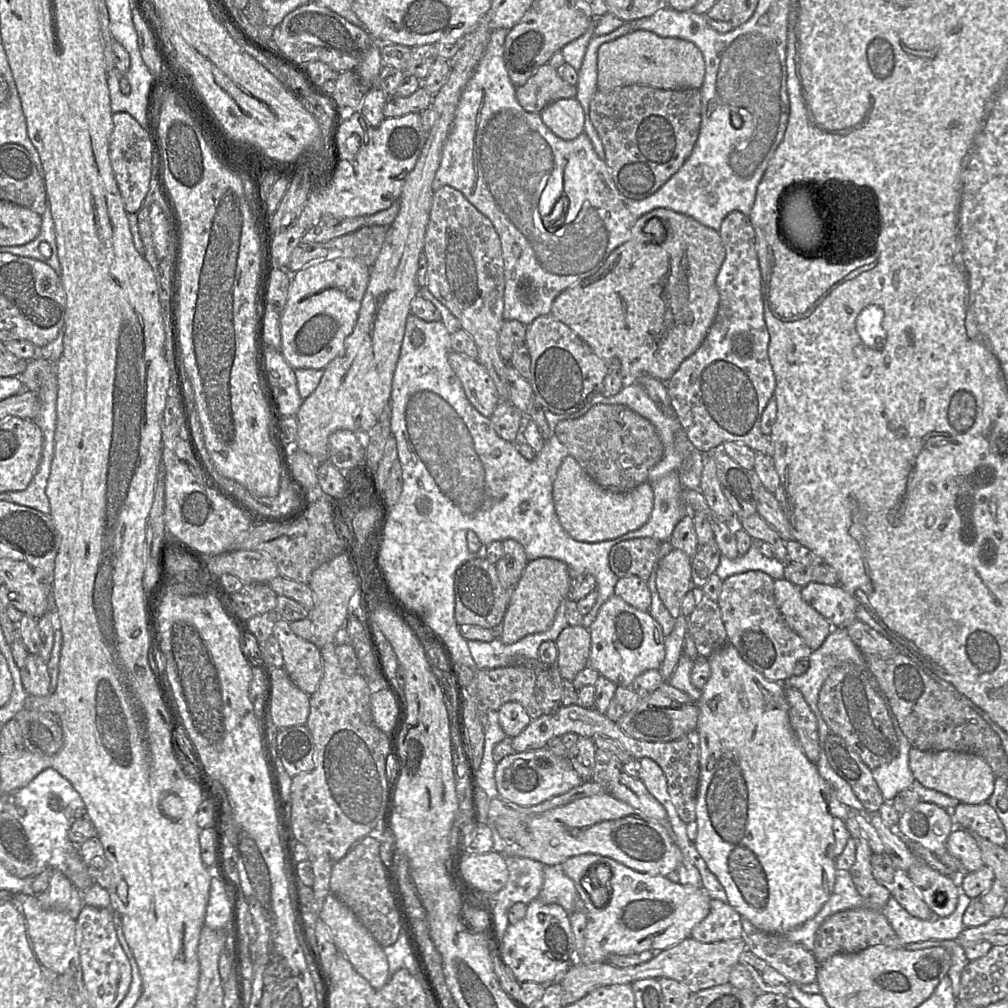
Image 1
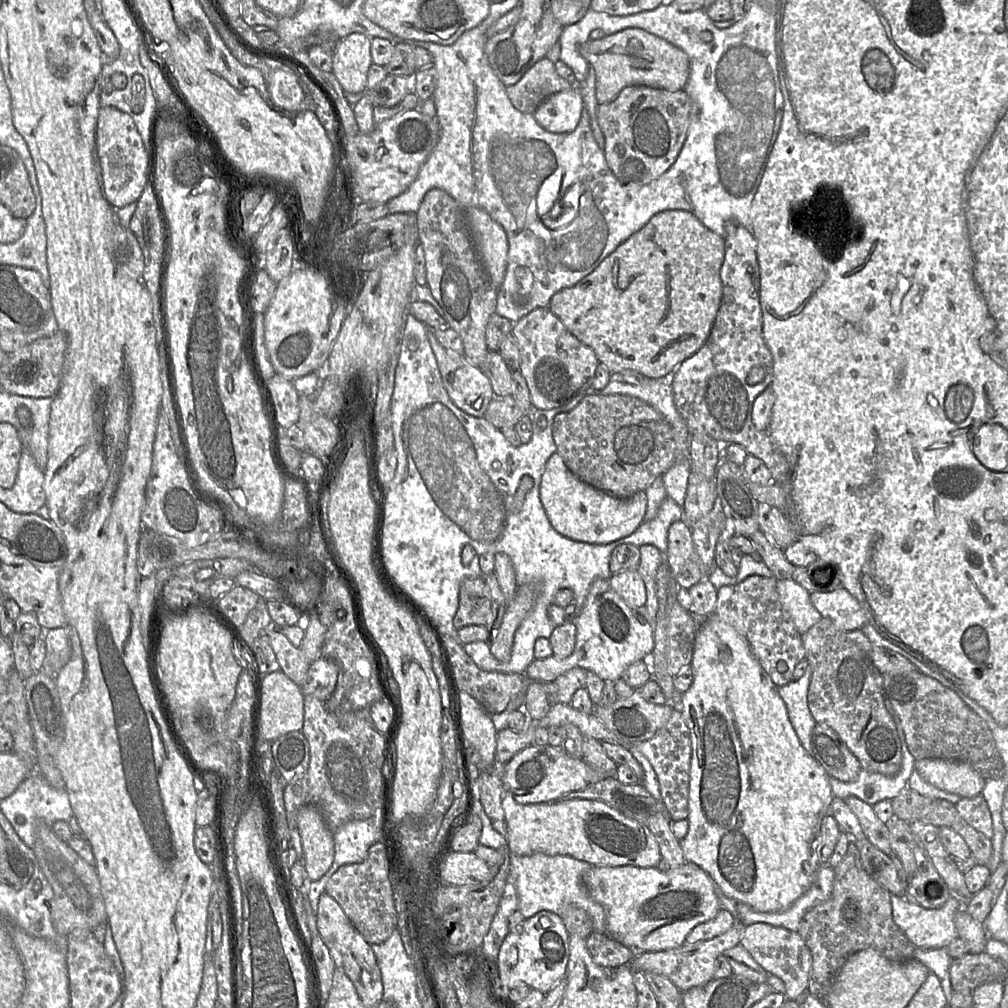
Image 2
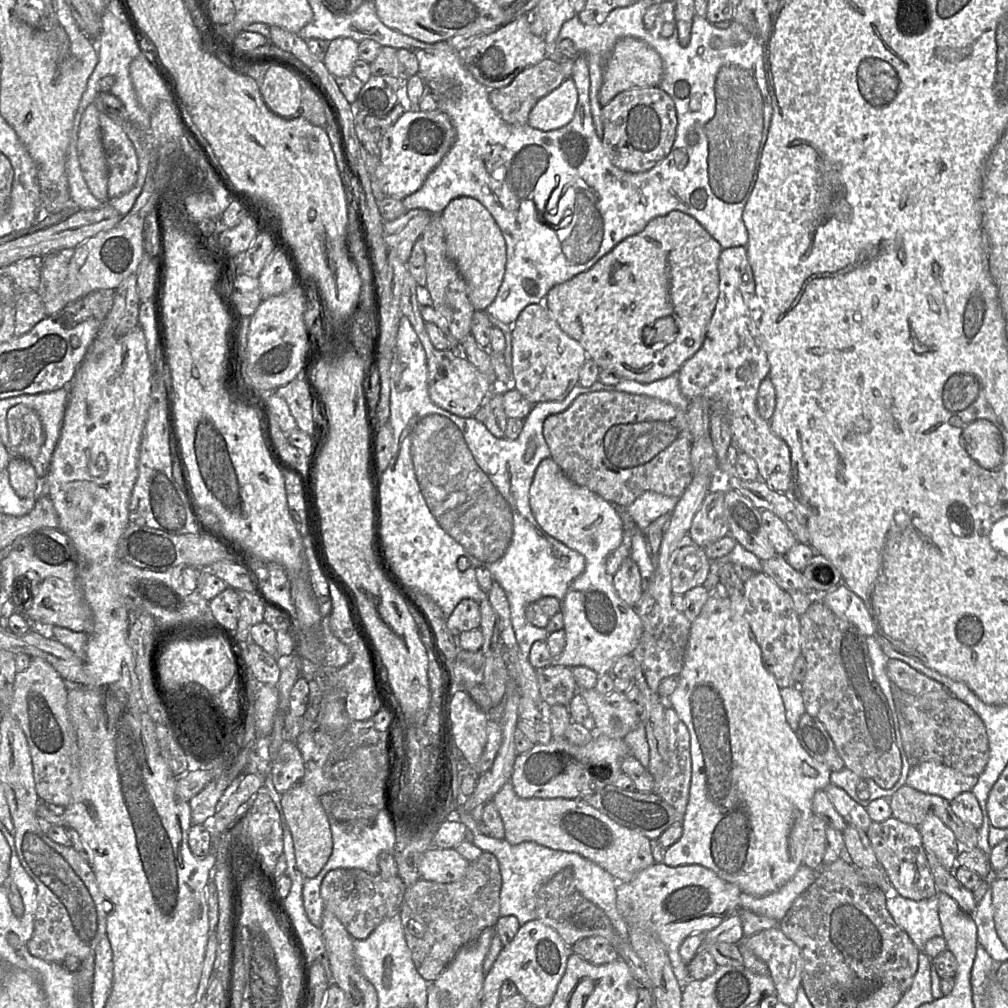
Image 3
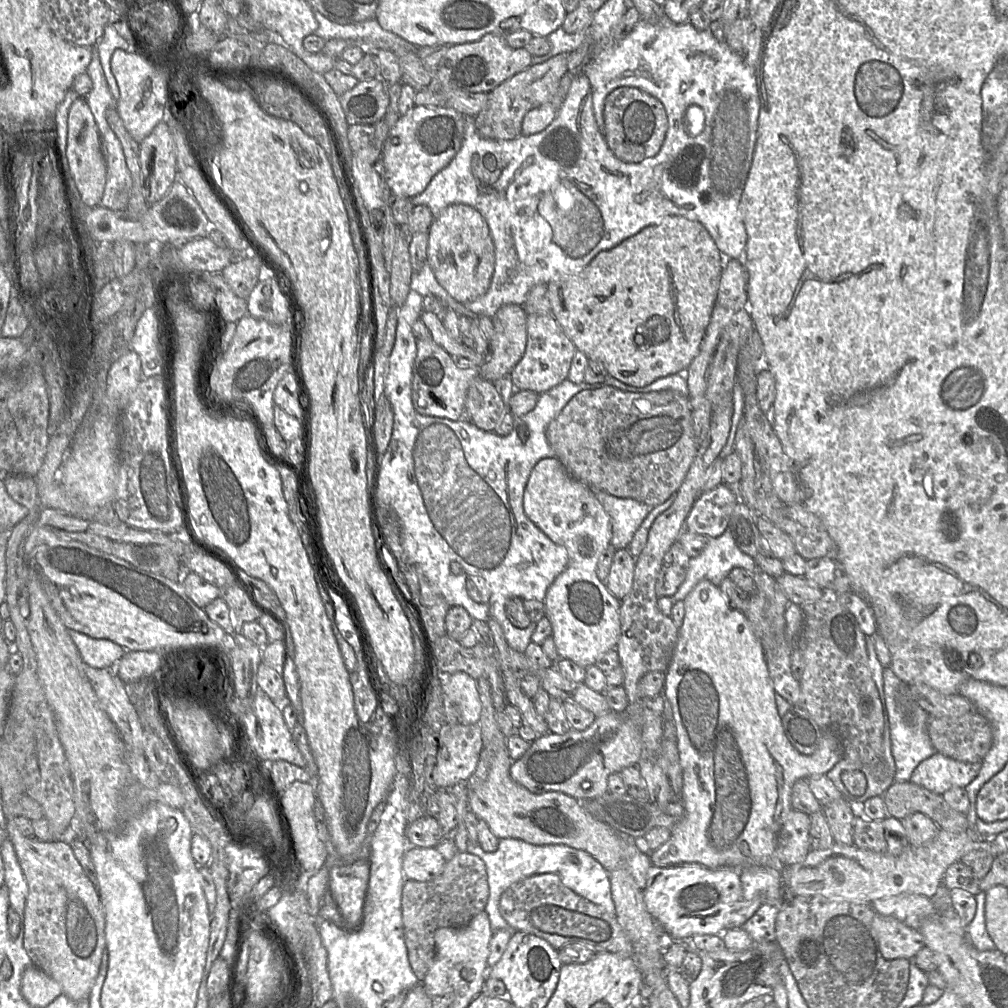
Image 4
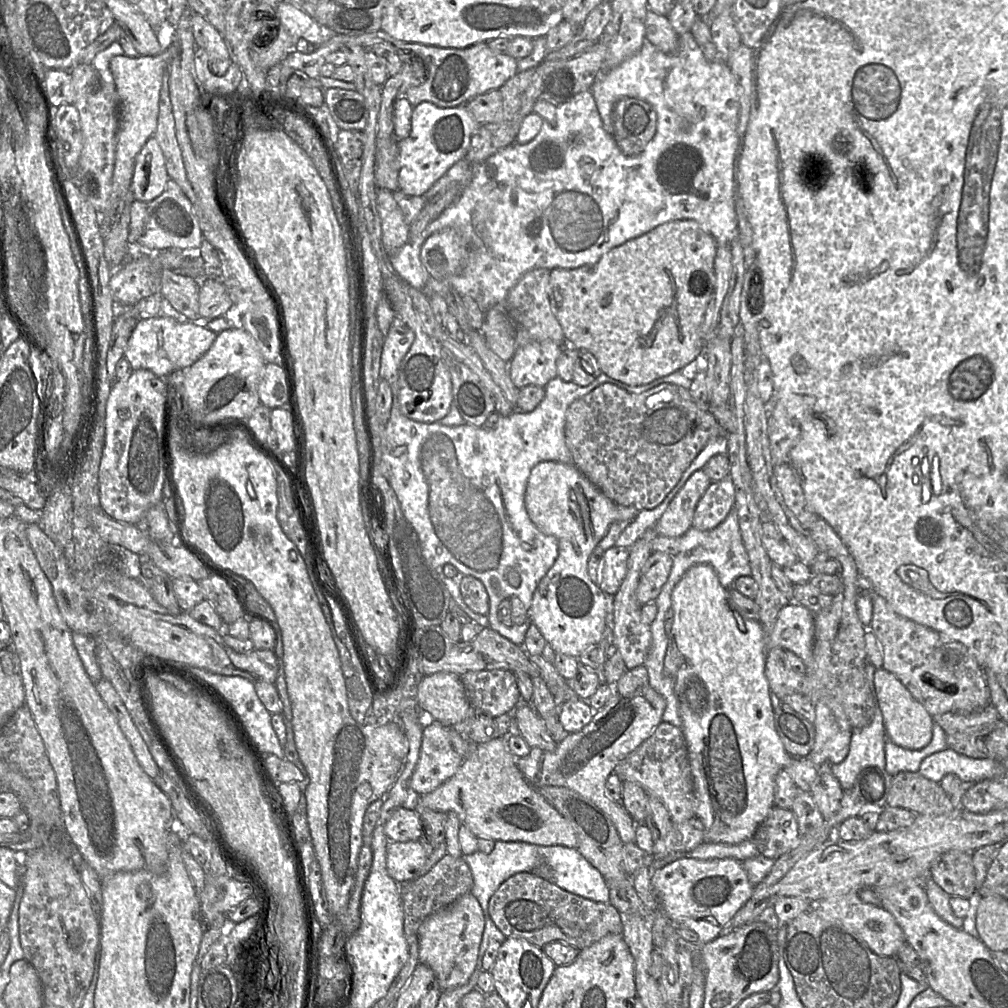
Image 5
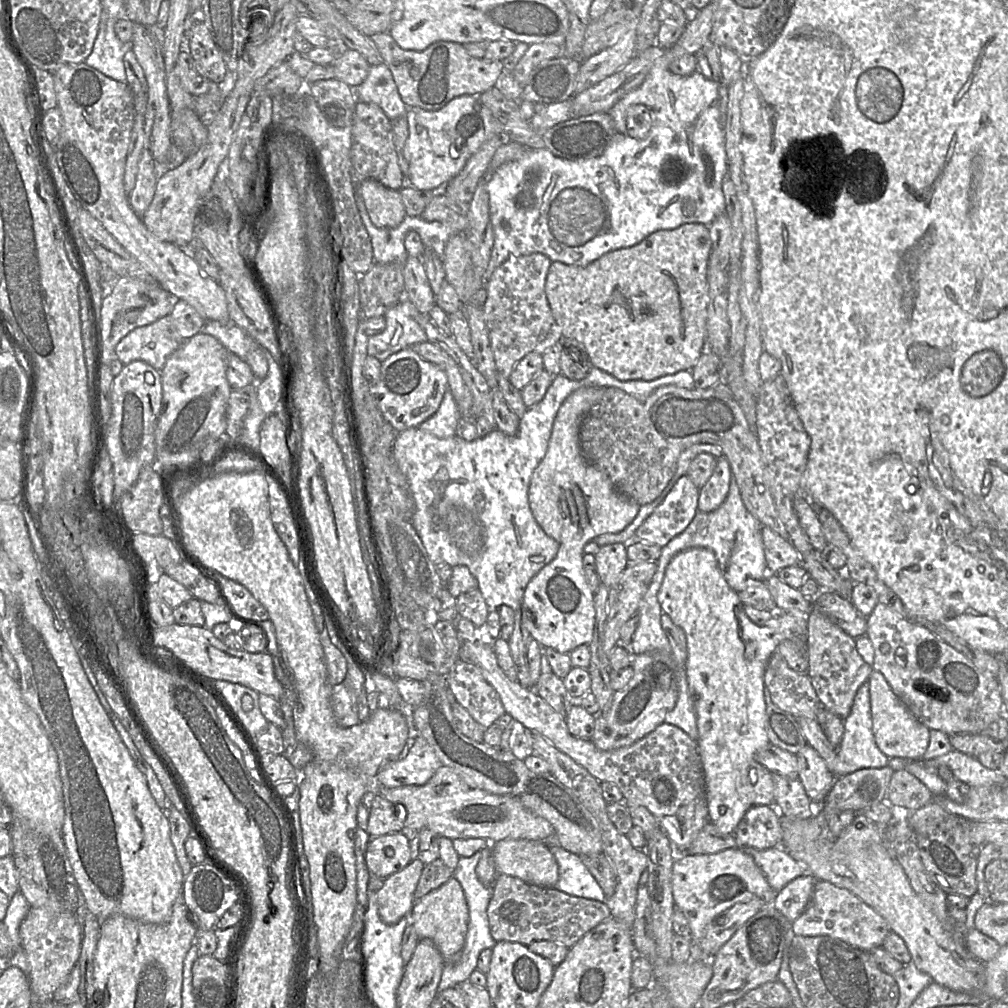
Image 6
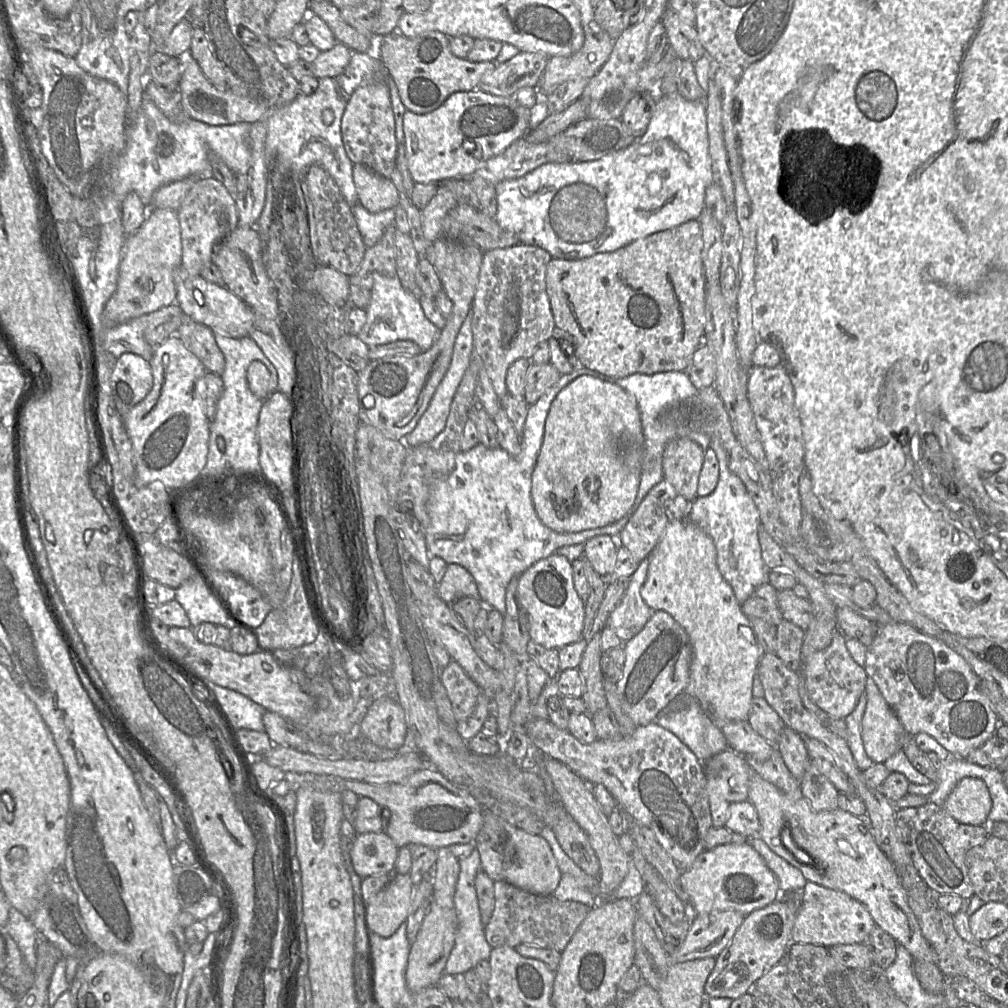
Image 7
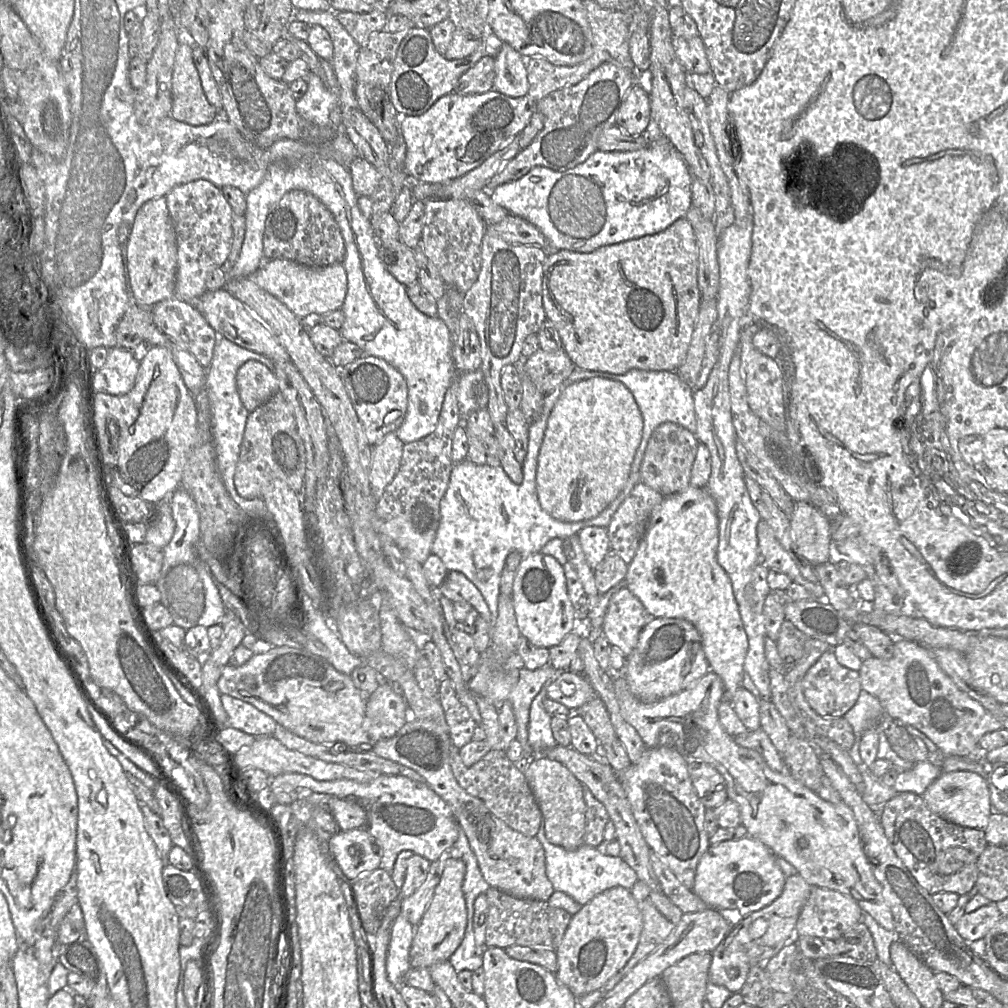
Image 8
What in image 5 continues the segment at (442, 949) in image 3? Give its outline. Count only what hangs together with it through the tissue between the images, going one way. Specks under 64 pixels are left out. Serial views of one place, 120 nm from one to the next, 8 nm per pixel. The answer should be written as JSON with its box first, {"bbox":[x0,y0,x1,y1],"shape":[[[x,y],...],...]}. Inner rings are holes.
{"bbox":[400,854,473,955],"shape":[[[446,854],[424,875],[400,884],[400,895],[404,911],[404,933],[410,955],[418,955],[418,930],[423,920],[431,913],[440,910],[462,895],[469,893],[473,886],[473,876],[462,857]]]}

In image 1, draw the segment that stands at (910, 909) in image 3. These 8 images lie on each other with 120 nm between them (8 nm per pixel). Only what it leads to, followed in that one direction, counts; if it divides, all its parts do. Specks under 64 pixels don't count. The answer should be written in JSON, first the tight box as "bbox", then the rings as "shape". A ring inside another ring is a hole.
{"bbox":[881,894,971,948],"shape":[[[959,894],[954,912],[947,917],[935,916],[930,920],[921,920],[909,914],[891,896],[881,909],[889,924],[899,937],[903,948],[910,943],[928,940],[956,940],[965,929],[963,915],[971,902],[971,898]]]}

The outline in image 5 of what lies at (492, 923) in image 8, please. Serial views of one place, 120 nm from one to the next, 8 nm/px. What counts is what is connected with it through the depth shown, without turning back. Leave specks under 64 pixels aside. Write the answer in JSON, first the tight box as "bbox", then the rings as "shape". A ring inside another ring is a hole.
{"bbox":[488,872,623,950],"shape":[[[519,872],[505,880],[491,896],[488,912],[507,938],[524,938],[539,948],[559,941],[580,950],[608,934],[623,932],[621,913],[611,904],[572,894],[532,872]]]}

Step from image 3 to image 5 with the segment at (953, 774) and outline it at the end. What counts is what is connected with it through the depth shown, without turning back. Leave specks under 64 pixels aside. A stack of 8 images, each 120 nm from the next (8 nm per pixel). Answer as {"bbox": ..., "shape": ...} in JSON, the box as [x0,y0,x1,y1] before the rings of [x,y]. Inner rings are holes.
{"bbox":[918,748,1004,783],"shape":[[[946,748],[926,757],[918,773],[936,783],[946,774],[955,774],[963,783],[978,783],[998,777],[1004,770],[1004,765],[998,761],[970,758]]]}

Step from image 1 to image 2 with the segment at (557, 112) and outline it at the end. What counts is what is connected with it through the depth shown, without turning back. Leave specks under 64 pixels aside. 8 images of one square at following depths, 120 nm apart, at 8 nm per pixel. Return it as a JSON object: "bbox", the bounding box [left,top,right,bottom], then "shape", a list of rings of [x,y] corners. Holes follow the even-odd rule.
{"bbox":[533,86,583,133],"shape":[[[577,86],[558,92],[544,100],[533,116],[537,123],[551,133],[570,133],[577,127],[583,101]]]}

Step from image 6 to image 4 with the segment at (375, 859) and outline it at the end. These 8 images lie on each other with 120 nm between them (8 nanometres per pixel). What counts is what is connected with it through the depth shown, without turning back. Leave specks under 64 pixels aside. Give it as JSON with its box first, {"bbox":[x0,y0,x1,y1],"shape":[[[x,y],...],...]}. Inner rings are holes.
{"bbox":[402,845,447,881],"shape":[[[409,845],[402,859],[402,870],[406,879],[430,881],[438,877],[447,860],[435,847]]]}

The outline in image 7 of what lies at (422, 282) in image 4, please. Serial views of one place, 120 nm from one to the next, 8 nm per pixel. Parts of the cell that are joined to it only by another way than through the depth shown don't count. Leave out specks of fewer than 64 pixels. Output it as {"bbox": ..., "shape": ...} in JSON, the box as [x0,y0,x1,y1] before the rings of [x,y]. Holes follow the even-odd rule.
{"bbox":[351,197,394,247],"shape":[[[358,197],[351,208],[366,247],[375,245],[383,236],[385,229],[394,225],[394,208],[371,213],[363,207]]]}

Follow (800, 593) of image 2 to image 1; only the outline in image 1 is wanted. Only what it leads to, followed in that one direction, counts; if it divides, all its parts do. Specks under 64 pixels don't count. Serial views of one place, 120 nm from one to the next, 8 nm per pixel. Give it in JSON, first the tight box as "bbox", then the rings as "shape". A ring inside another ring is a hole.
{"bbox":[774,578,832,651],"shape":[[[785,578],[774,580],[777,607],[787,625],[813,651],[818,649],[831,633],[832,625],[801,596],[801,587]]]}

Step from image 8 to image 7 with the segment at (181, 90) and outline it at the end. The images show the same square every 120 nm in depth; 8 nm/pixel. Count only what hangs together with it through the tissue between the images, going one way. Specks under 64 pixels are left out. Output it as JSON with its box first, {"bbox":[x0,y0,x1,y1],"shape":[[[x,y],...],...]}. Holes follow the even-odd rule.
{"bbox":[179,50,274,126],"shape":[[[189,50],[180,54],[182,76],[179,82],[179,103],[183,112],[190,118],[208,125],[221,126],[239,122],[254,123],[266,120],[274,108],[266,108],[252,99],[237,95],[229,88],[221,91],[215,88],[202,73]]]}

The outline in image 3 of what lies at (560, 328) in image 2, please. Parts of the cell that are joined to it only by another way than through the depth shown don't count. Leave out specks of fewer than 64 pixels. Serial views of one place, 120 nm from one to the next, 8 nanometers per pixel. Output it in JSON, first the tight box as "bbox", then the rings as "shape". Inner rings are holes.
{"bbox":[511,303,587,404],"shape":[[[544,303],[528,305],[513,324],[511,335],[515,388],[531,404],[561,401],[579,385],[579,373],[587,353],[560,328]]]}

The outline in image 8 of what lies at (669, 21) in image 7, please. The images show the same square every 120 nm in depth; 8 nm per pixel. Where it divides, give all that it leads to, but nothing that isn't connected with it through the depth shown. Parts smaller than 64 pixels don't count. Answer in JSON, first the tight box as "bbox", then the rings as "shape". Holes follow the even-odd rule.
{"bbox":[672,35,711,74],"shape":[[[672,35],[672,45],[678,60],[688,74],[711,72],[705,46],[700,35],[689,39]]]}

